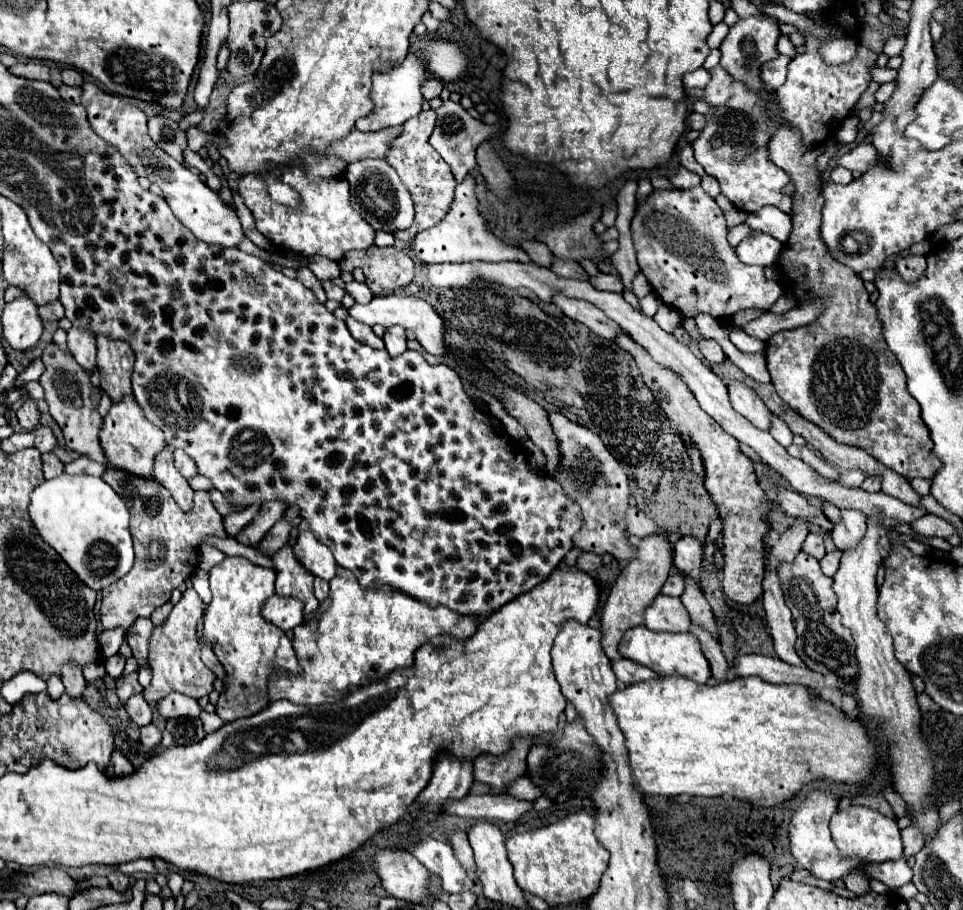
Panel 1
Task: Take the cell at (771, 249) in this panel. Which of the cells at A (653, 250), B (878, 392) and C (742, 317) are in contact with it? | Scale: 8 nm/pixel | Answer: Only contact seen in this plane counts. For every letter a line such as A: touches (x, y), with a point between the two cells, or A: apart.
A: touches (746, 263)
B: touches (780, 254)
C: apart

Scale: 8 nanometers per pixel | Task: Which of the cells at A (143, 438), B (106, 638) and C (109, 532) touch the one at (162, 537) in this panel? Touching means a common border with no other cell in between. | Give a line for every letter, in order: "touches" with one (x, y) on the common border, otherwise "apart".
A: touches (129, 472)
B: touches (116, 628)
C: touches (129, 530)

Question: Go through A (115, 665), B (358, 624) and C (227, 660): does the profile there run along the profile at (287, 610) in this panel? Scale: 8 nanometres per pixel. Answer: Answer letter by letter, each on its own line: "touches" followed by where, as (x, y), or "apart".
A: apart
B: touches (300, 624)
C: touches (267, 618)

